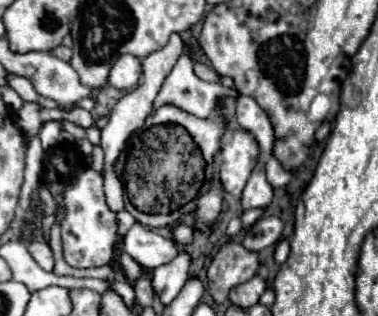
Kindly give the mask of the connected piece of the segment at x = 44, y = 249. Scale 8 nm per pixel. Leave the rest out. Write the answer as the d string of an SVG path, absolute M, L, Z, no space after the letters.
M42 239L40 241L32 241L28 245L28 251L44 271L52 271L54 269L54 255L52 255L52 249L48 247L46 241L42 241Z

